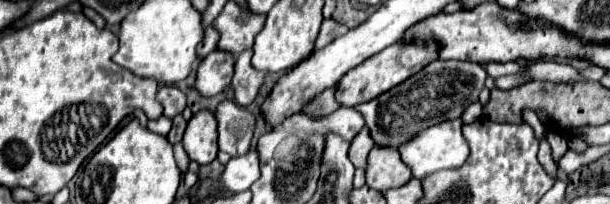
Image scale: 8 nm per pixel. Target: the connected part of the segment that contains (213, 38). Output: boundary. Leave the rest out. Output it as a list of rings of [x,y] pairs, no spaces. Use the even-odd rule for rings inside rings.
[[[207,27],[205,35],[203,35],[203,45],[199,45],[199,57],[205,57],[207,53],[215,51],[217,49],[217,39],[219,39],[219,33],[217,31],[213,33],[213,27]]]

